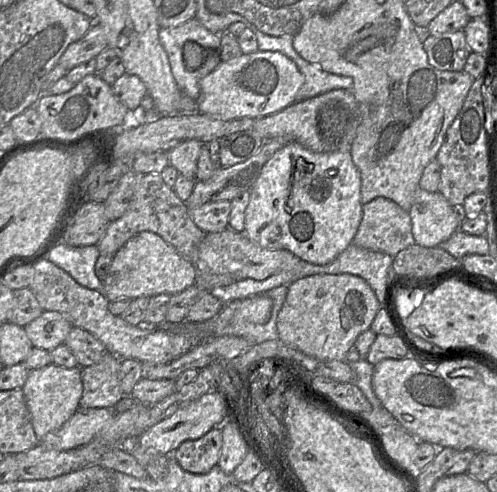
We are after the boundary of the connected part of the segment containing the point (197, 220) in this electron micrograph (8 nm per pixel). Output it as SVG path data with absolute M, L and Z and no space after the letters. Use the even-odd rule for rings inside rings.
M231 201L208 202L189 211L196 226L204 232L221 232L228 228Z

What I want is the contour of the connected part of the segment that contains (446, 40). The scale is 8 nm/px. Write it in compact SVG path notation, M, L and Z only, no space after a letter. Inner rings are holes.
M463 30L447 32L441 35L429 35L423 32L423 48L429 63L439 70L463 71L472 52L466 43Z

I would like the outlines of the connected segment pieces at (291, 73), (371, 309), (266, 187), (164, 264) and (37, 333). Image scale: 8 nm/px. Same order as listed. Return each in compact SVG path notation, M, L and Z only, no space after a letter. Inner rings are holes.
M256 51L221 62L200 81L199 112L222 120L263 118L295 102L304 76L296 64L277 51Z
M315 274L287 287L285 301L277 315L278 339L313 358L343 361L357 337L370 326L380 303L369 284L352 274Z
M289 142L277 150L264 164L252 186L245 213L245 229L242 233L262 248L285 249L304 261L326 265L352 244L362 217L361 177L352 161L350 151L318 153L297 142ZM298 158L302 158L309 164L310 173L303 174L296 168Z
M143 231L130 238L113 256L102 280L102 293L108 301L136 299L166 293L175 295L196 283L196 268L161 236Z
M43 311L24 330L33 347L52 351L65 343L73 325L59 312Z

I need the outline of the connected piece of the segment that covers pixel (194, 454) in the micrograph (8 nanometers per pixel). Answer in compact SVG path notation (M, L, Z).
M214 427L196 440L187 440L175 450L175 458L186 471L205 474L218 466L222 447L222 429Z

